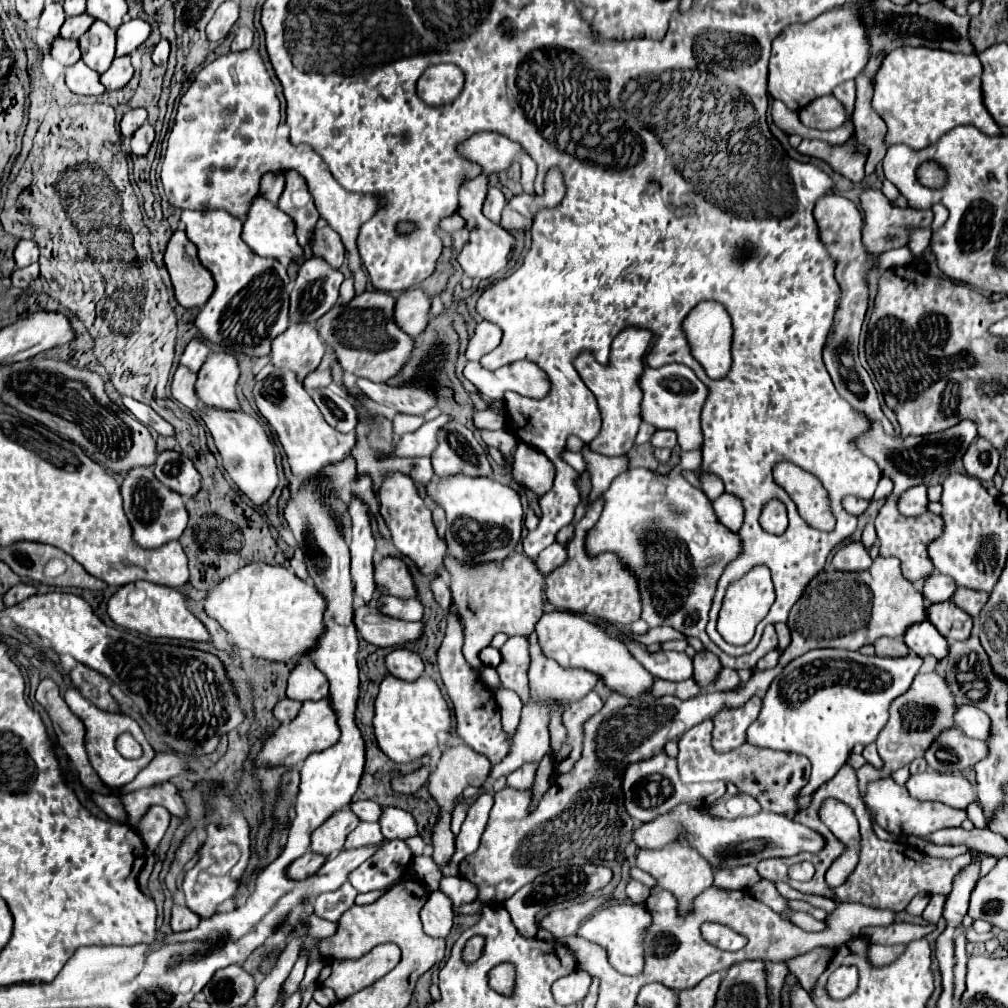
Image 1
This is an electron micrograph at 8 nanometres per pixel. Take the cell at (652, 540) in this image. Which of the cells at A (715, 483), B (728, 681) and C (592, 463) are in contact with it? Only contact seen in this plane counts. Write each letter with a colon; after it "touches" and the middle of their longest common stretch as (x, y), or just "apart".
A: touches (705, 494)
B: touches (729, 667)
C: touches (611, 482)

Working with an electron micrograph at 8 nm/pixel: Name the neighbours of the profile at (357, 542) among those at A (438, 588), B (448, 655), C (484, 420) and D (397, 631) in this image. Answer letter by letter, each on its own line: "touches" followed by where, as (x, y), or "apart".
A: apart
B: apart
C: apart
D: touches (363, 602)

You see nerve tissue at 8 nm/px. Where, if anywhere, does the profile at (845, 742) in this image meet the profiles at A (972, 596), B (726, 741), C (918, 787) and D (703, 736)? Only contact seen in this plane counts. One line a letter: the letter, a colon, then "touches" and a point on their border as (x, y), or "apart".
A: apart
B: touches (755, 719)
C: apart
D: touches (787, 751)

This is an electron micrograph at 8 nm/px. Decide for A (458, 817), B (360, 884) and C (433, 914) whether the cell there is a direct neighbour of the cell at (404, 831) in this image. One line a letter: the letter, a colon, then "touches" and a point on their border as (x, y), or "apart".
A: apart
B: touches (396, 839)
C: apart

